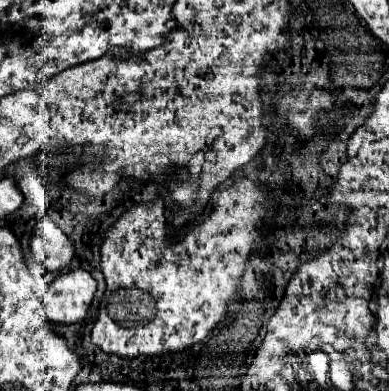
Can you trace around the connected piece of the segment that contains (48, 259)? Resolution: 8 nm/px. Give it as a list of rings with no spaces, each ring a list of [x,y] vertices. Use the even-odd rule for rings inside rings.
[[[47,217],[39,221],[31,249],[35,259],[47,271],[61,271],[71,263],[75,253],[75,247],[69,237]]]

